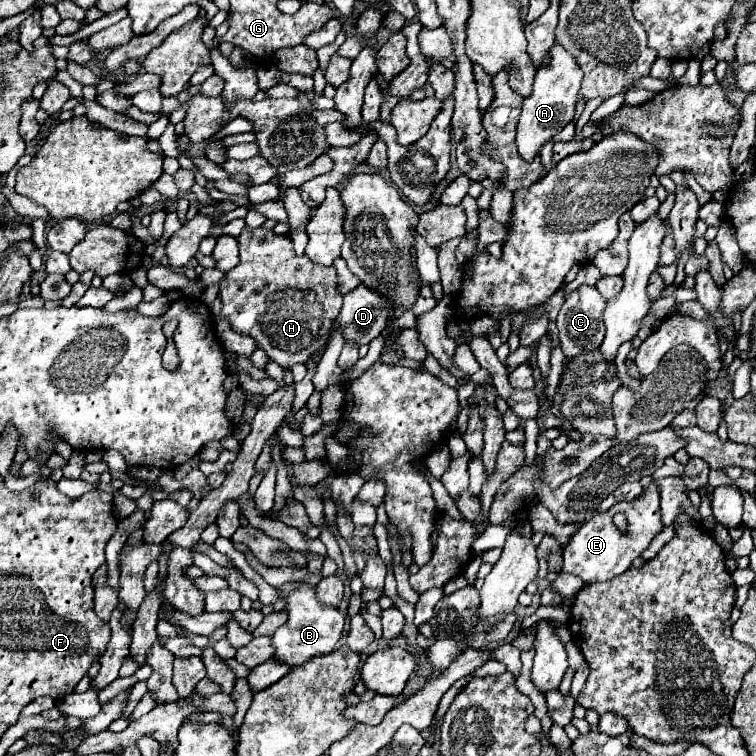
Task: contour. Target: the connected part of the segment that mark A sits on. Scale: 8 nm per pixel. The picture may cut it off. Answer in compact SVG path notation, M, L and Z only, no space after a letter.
M554 44L550 48L550 62L536 70L532 94L528 98L524 98L524 104L522 104L516 146L524 160L534 158L534 154L538 154L540 146L544 142L548 142L552 136L556 136L574 118L574 104L578 100L578 90L580 90L582 78L584 78L584 72L578 68L576 58L564 46Z

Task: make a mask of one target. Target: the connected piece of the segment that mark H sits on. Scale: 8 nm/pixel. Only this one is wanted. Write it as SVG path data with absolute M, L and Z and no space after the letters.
M244 228L238 236L240 244L240 264L232 268L224 280L220 280L220 298L222 298L222 316L228 318L232 330L248 334L258 340L258 346L266 350L268 358L278 362L282 368L292 368L320 348L326 346L326 338L332 326L332 320L340 313L343 296L336 284L334 266L320 266L310 262L306 256L296 256L292 250L292 240L288 236L274 236L272 230L252 230Z

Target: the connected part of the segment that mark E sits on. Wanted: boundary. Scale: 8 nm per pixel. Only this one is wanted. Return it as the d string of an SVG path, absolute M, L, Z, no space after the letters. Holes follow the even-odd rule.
M656 484L644 488L644 492L632 502L618 502L606 514L594 514L582 528L572 536L570 544L564 550L564 572L582 578L586 584L606 582L622 574L632 562L650 546L650 540L662 532L662 512L660 512L660 490ZM622 512L628 518L628 534L620 534L620 530L612 524L612 514Z

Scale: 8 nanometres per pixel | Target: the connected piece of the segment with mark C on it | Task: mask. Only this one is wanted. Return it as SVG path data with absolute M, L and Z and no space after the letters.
M580 286L566 296L566 300L560 308L560 314L556 318L558 338L560 338L560 346L562 346L562 352L566 354L566 358L574 358L586 350L596 350L602 344L604 308L606 308L606 300L600 296L596 286Z

